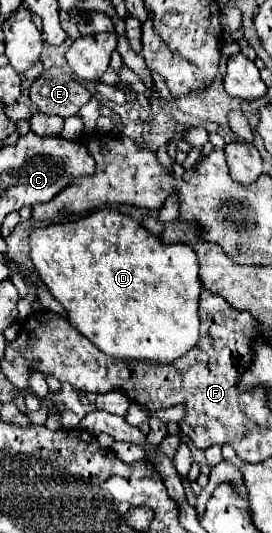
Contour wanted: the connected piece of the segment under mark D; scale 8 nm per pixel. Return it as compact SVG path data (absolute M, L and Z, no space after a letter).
M114 207L96 211L78 221L34 229L28 243L36 273L54 299L62 303L68 321L100 351L112 357L170 363L198 343L198 297L202 285L198 279L198 259L188 245L166 245L130 215L124 215Z

